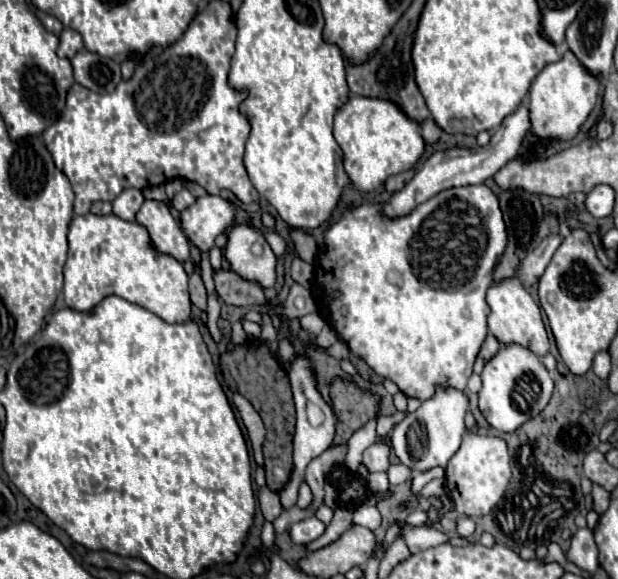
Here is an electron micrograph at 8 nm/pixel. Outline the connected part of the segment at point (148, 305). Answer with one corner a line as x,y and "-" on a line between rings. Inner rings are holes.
79,215
69,225
69,257
65,263
63,299
69,309
89,313
107,295
119,295
141,305
167,323
185,323
191,317
187,273
183,265
149,247
149,233
143,225
123,221
115,215

